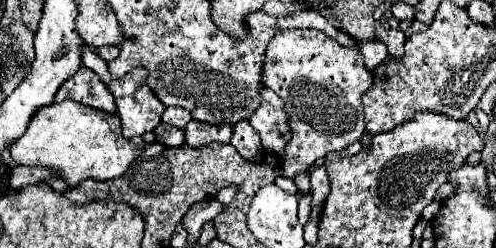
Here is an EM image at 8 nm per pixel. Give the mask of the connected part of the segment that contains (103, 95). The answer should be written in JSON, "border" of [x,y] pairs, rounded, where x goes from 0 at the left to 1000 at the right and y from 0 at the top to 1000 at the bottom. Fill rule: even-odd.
{"border":[[[165,266],[149,306],[141,306],[113,371],[109,411],[125,403],[153,403],[161,419],[185,427],[194,444],[210,452],[234,452],[234,411],[226,371],[214,355],[214,339],[198,315],[198,298],[173,266]]]}

